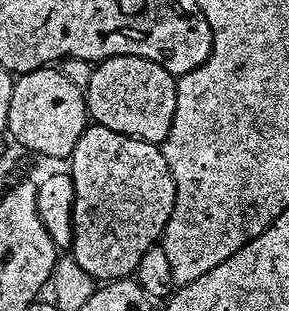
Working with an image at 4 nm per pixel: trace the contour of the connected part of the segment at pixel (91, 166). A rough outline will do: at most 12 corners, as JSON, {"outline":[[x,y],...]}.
{"outline":[[90,125],[68,166],[74,260],[133,276],[176,185],[161,146]]}

